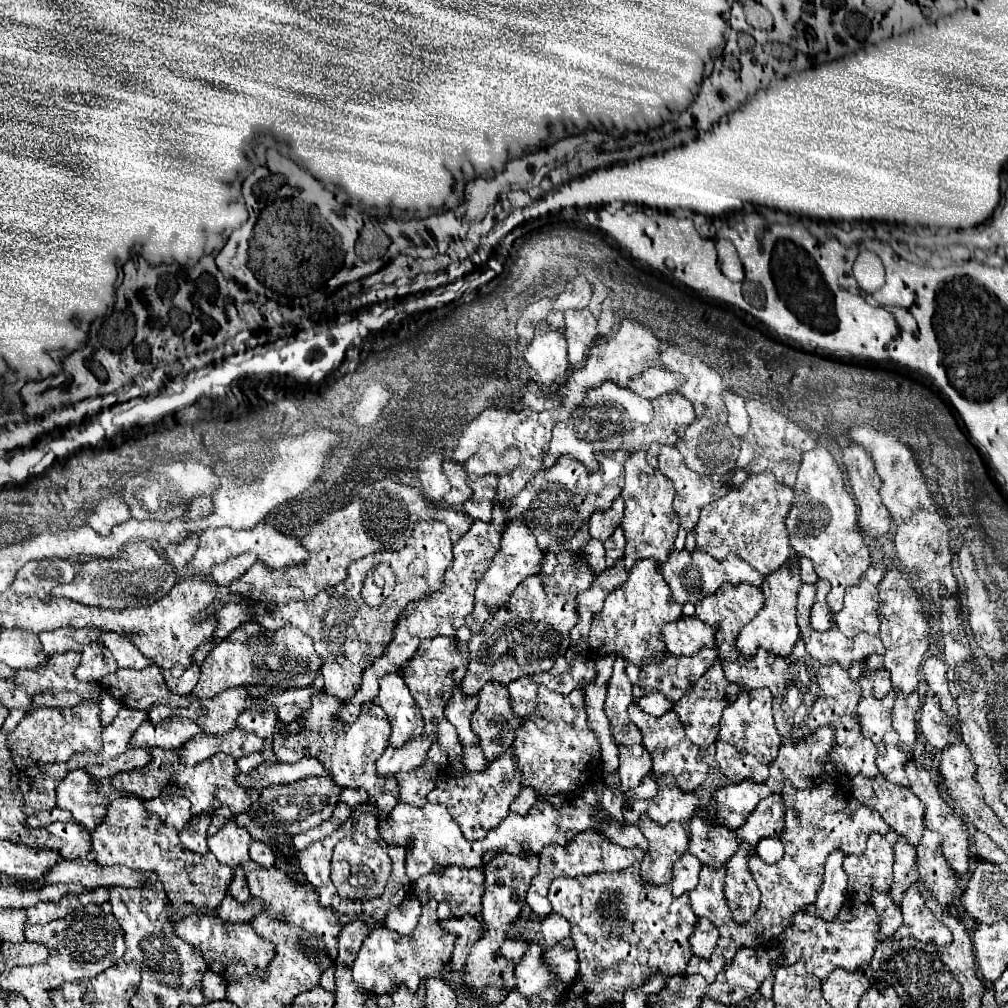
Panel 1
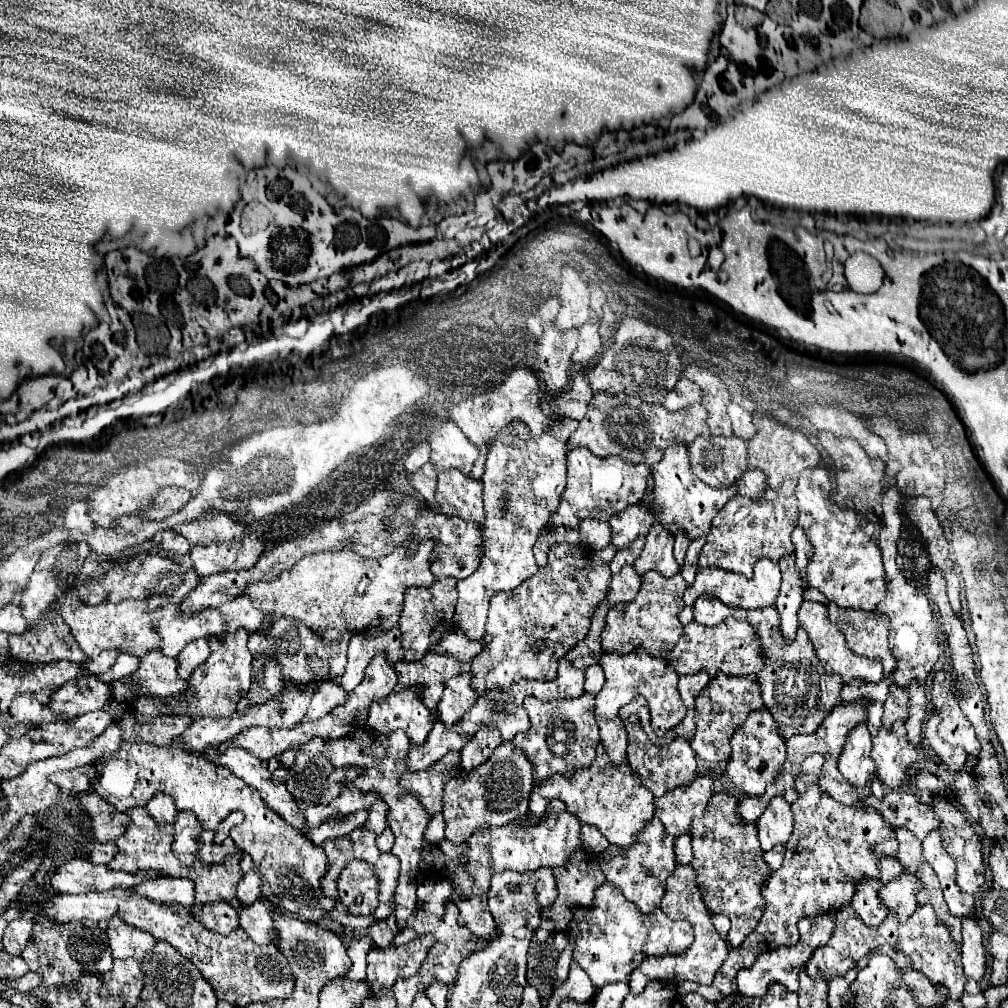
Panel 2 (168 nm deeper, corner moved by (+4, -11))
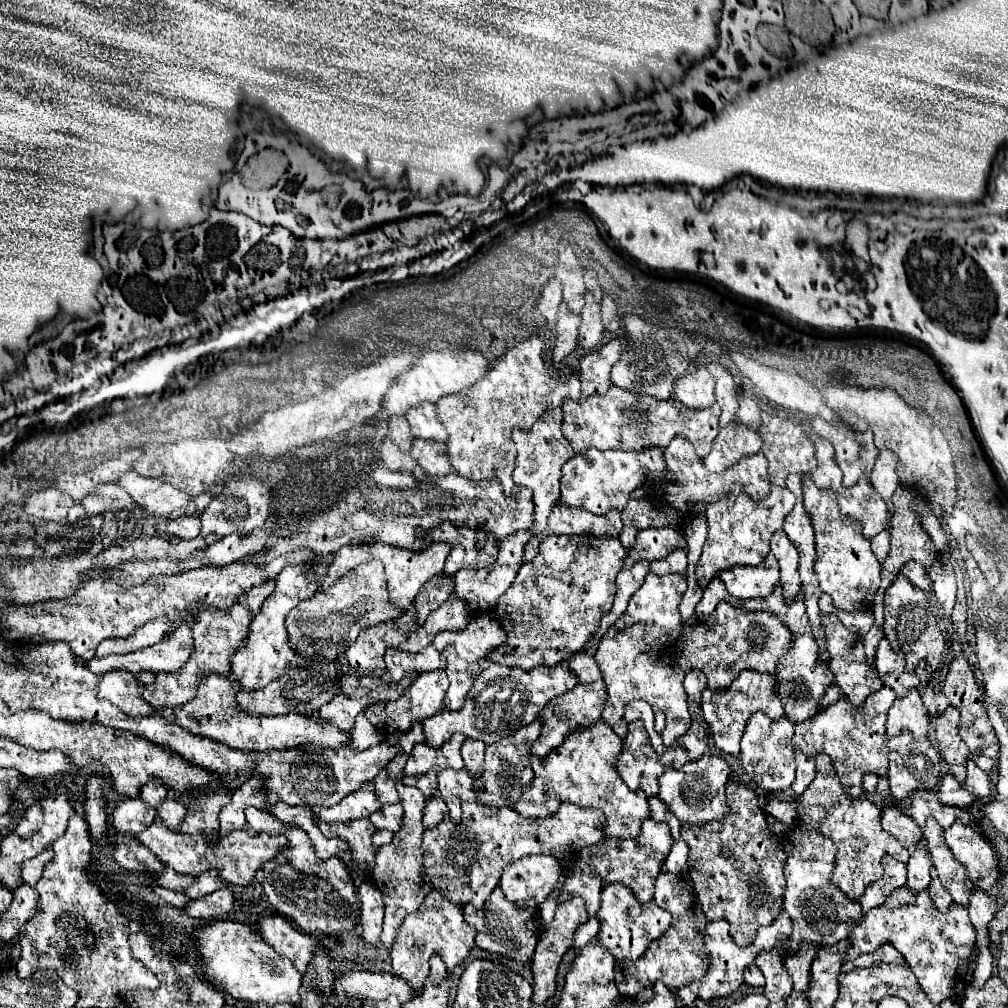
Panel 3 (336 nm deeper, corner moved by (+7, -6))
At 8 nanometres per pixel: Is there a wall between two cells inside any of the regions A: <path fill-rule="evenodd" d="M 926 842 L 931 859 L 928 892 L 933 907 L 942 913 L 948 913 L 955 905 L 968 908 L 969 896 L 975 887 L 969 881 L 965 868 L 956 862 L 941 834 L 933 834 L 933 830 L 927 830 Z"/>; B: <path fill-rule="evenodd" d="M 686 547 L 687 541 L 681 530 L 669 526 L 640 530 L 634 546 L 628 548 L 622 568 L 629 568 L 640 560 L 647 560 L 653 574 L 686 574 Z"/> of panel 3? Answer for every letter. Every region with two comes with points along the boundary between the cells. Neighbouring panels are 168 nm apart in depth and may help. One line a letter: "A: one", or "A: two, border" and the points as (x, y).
A: two, border (931, 866), (935, 869), (938, 880), (956, 904)
B: two, border (685, 549), (675, 547), (662, 557), (650, 562)

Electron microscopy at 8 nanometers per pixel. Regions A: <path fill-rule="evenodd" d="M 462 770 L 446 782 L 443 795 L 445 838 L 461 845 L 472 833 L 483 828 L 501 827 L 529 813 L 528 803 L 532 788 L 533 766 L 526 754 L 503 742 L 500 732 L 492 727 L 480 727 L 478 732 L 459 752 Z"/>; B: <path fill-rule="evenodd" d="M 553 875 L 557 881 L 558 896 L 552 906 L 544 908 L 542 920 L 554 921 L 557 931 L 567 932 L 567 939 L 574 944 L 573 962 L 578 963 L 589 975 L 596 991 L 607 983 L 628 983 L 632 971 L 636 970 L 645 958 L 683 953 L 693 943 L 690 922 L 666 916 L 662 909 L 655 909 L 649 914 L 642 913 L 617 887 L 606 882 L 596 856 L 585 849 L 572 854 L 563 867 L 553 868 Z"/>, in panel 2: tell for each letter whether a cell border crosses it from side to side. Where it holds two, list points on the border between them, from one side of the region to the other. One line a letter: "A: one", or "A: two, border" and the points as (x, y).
A: two, border (502, 741), (484, 762), (474, 768), (462, 769)
B: two, border (605, 882), (594, 891), (591, 907), (575, 907), (572, 910), (567, 932)

